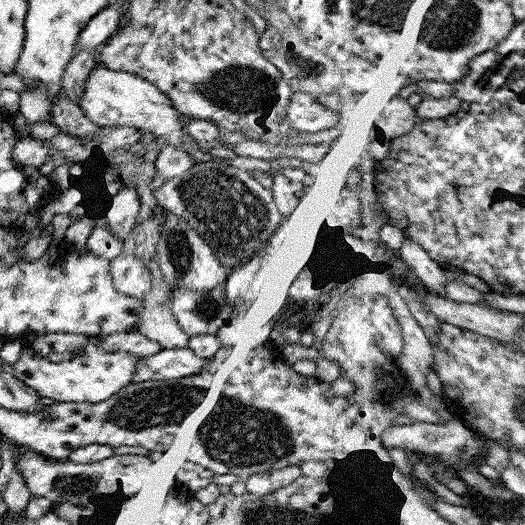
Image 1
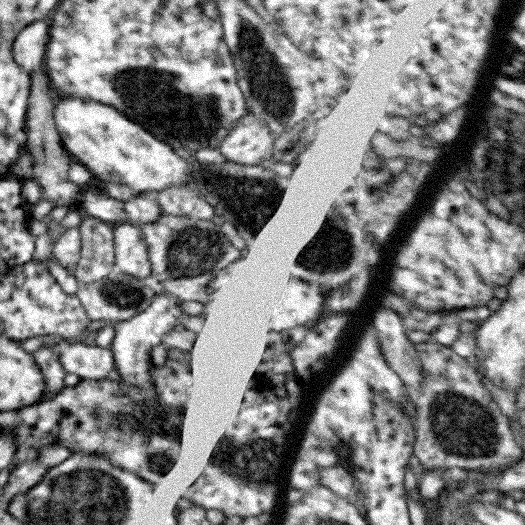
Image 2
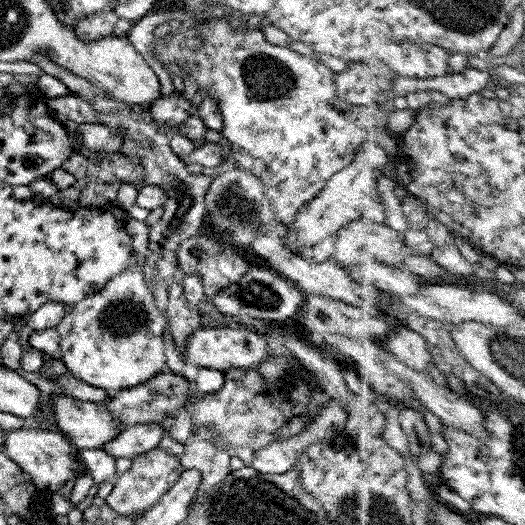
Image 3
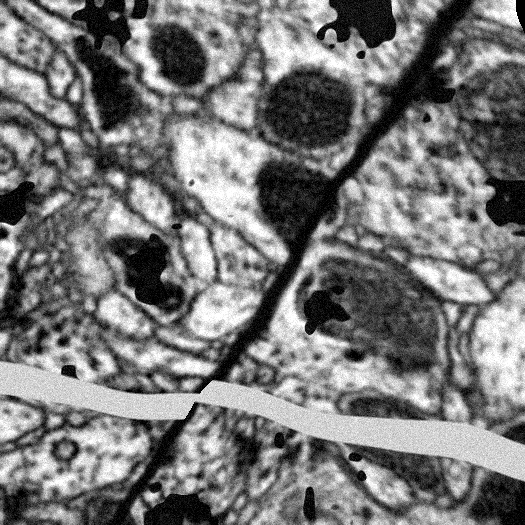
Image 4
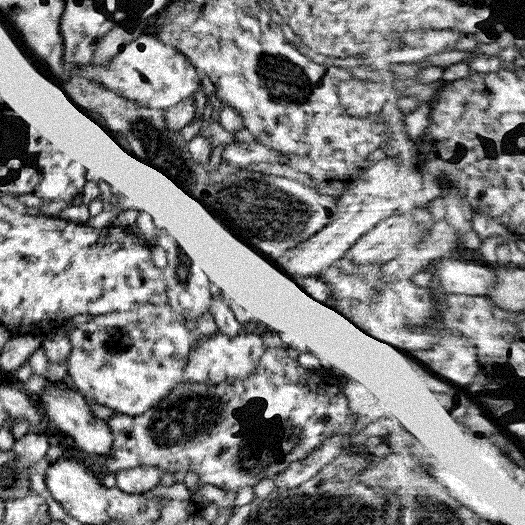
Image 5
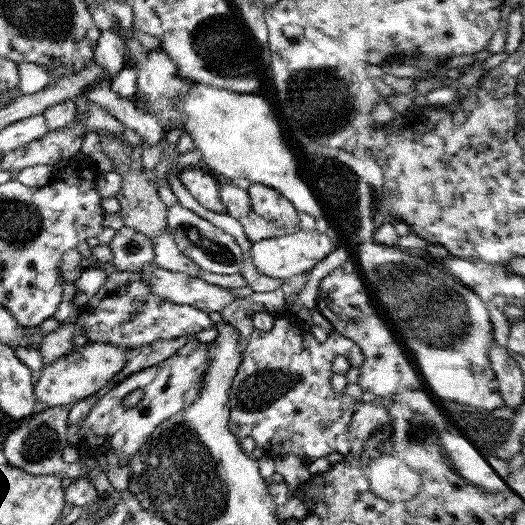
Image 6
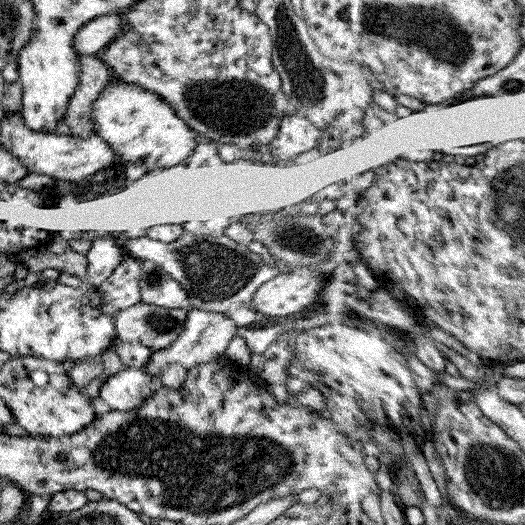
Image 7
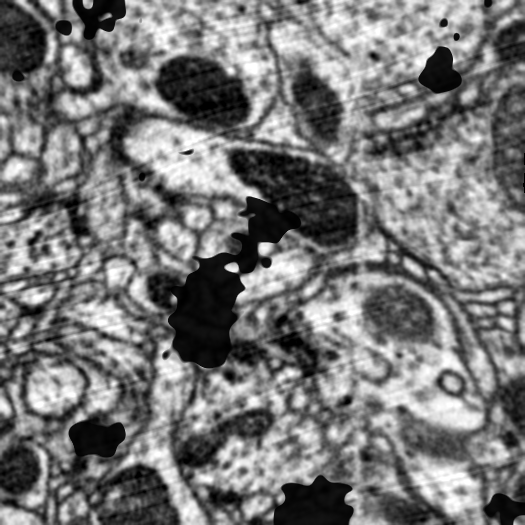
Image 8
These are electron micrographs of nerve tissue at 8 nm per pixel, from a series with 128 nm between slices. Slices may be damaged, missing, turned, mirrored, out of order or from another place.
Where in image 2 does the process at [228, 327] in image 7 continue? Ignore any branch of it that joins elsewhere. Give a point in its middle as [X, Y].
[132, 340]

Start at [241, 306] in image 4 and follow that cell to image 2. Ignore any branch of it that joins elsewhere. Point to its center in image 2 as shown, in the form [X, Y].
[294, 303]

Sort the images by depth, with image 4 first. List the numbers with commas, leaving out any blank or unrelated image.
4, 6, 8, 2, 7, 1, 5, 3

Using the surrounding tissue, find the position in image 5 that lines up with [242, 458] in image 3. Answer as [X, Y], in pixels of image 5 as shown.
[260, 478]

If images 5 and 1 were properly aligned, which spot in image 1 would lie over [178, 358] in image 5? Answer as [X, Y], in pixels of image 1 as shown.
[142, 366]

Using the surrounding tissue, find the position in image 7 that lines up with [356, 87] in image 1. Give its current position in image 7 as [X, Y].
[360, 102]

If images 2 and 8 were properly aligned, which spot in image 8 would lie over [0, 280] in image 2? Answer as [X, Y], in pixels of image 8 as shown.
[46, 286]

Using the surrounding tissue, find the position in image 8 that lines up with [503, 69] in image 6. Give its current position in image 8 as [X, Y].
[479, 106]

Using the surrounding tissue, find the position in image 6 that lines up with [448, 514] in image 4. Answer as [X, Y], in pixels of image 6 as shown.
[523, 482]

